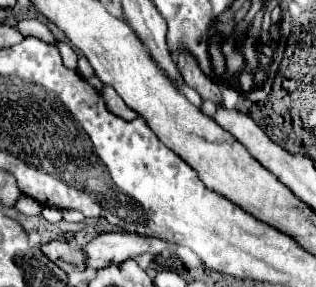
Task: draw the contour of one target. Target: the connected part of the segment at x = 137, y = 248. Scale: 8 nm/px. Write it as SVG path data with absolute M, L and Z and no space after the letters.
M125 231L103 233L93 241L89 241L83 247L83 251L87 253L87 265L93 269L123 263L141 253L151 253L153 257L171 255L171 247L165 241L153 237L129 235Z

